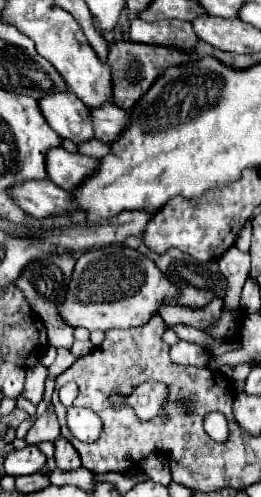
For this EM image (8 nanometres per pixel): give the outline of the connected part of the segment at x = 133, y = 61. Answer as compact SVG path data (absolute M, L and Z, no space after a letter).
M120 40L114 42L108 50L108 66L112 68L112 102L118 108L130 110L138 98L150 88L150 84L160 76L162 68L174 66L174 64L184 64L190 60L188 52L182 52L178 48L166 48L166 46L146 46L130 40Z

